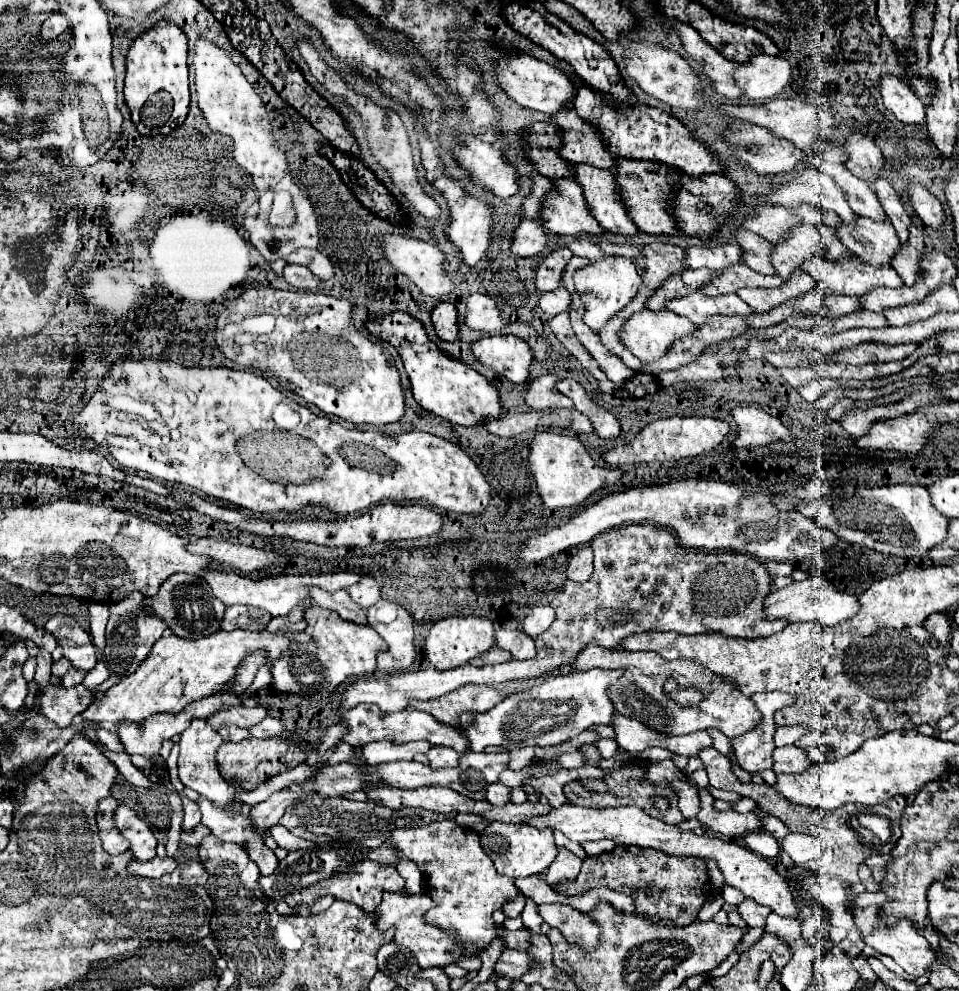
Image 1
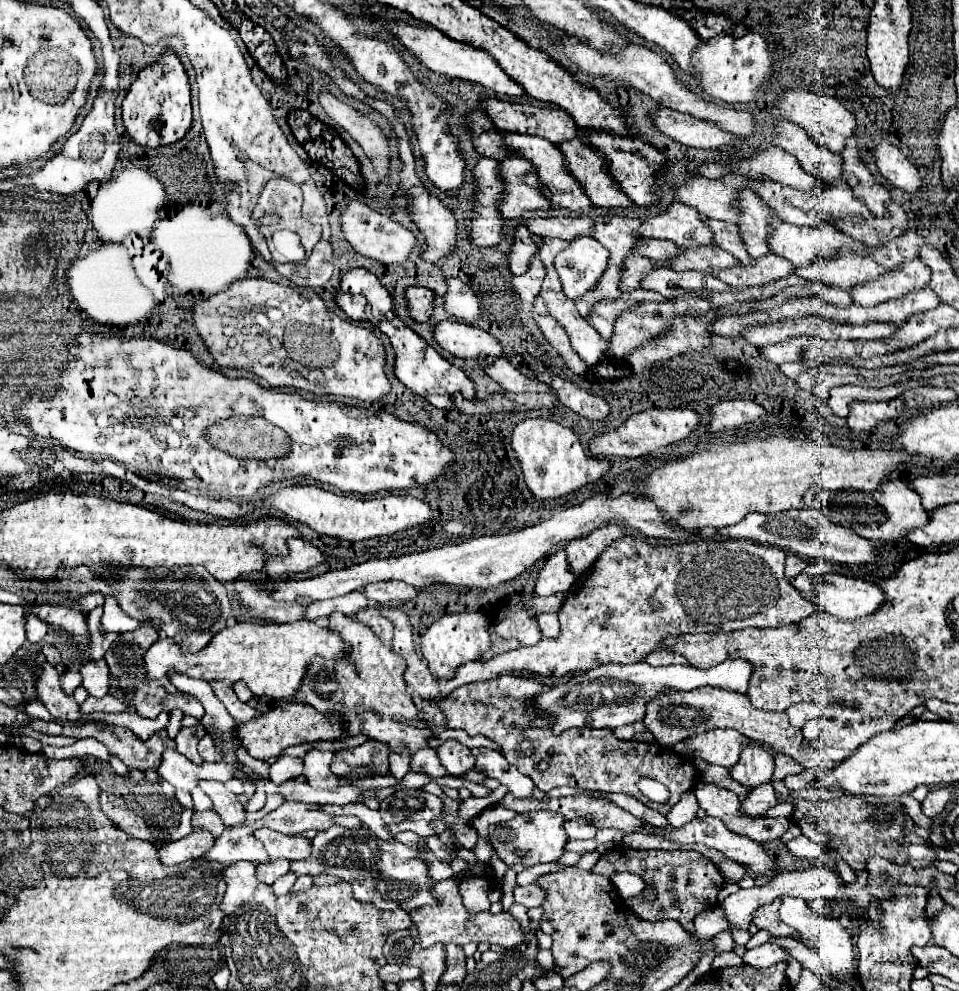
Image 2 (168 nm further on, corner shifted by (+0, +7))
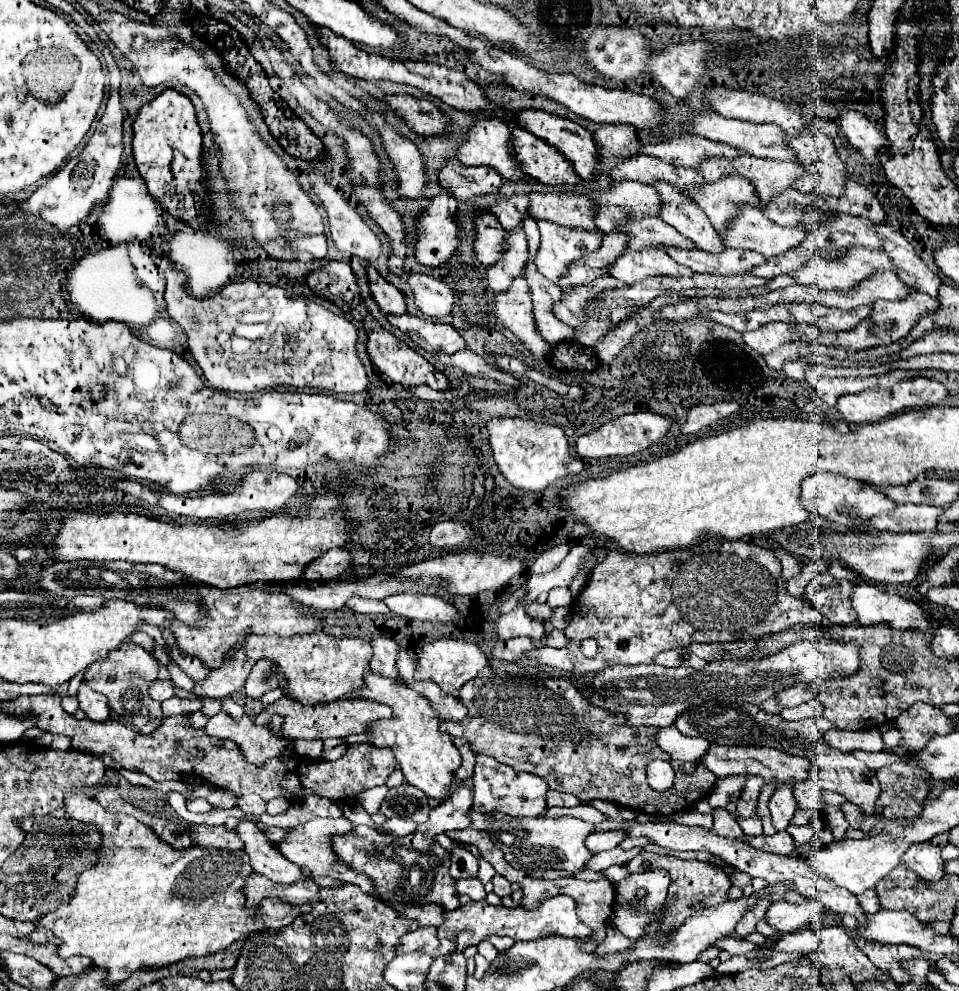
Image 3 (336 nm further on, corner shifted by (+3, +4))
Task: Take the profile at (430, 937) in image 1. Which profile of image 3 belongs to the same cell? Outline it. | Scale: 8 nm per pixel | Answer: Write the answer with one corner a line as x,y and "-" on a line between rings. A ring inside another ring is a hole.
458,896
460,906
456,910
444,912
444,922
436,928
438,938
448,938
456,944
456,950
464,950
468,946
476,946
480,940
488,936
510,936
512,940
536,940
544,936
578,936
578,938
588,938
592,930
588,930
578,918
576,918
576,902
570,896
554,896
548,900
542,900
542,904
536,910
522,910
520,906
516,908
506,908
506,906
490,906
486,900
474,902
468,896

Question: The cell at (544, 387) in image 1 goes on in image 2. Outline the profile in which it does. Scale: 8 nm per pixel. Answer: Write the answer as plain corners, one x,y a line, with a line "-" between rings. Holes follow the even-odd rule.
499,357
493,361
493,365
485,367
485,373
499,383
505,391
513,391
513,393
525,393
525,391
545,391
545,393
553,393
553,389
545,383
539,383
535,379
529,379
525,375
521,375
519,369
515,369
505,357

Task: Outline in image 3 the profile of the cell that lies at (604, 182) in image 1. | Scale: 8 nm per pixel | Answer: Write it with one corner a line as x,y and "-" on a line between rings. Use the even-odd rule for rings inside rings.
496,118
478,120
458,150
458,158
464,166
490,166
510,182
532,182
532,178
518,168
510,126

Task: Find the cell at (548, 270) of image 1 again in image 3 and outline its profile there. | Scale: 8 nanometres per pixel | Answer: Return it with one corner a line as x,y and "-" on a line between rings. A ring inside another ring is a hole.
482,214
476,224
476,242
474,242
476,258
484,266
498,264
502,254
508,250
506,230
492,214

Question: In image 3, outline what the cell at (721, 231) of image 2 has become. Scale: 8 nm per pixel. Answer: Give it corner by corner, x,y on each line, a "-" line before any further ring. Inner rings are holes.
654,184
654,188
664,200
664,206
660,210
660,218
664,222
674,226
690,240
696,240
696,244
700,244
700,248
706,252
722,254
726,250
726,244
712,228
708,216
704,216
704,212
692,202
692,198
684,196
682,192
678,192
678,188
670,184

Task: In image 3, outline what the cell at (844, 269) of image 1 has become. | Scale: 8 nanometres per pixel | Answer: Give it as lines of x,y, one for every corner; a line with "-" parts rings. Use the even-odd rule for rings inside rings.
742,208
742,216
736,218
736,224
728,228
722,240
730,248
754,250
772,258
796,248
804,240
804,232
772,222
758,208

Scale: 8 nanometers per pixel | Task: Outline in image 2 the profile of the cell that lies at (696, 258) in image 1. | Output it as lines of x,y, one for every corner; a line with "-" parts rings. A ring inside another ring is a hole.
677,201
671,203
665,213
645,217
637,233
643,237
669,239
675,245
683,245
683,247
713,243
709,227
701,223
701,215
695,209

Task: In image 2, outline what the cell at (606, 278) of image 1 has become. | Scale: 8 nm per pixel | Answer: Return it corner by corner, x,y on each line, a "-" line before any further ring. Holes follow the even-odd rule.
575,237
569,245
557,253
555,269
563,285
563,293
569,299
579,299
587,289
593,289
607,269
609,253
593,237

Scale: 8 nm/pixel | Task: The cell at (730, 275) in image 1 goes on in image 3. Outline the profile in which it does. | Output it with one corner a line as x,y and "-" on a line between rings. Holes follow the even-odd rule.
656,216
630,218
628,224
620,228
620,232
626,232
632,236
630,240
632,250
648,250
648,248
664,250
670,246
684,248
684,250
698,250
698,246
692,240
676,232
676,228
668,226
662,218
656,218

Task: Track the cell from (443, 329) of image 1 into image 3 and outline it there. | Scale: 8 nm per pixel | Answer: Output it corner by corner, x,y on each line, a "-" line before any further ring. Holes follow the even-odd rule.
368,266
368,278
370,278
370,290
374,294
374,300
378,302
382,312
394,316
406,314
406,296
396,286
386,282
374,266

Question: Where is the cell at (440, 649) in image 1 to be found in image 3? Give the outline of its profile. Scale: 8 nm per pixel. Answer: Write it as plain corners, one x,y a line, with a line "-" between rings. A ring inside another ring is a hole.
436,638
424,644
418,652
418,666
416,666
416,680
432,680
436,682
446,694
456,694
464,682
476,678
480,670
488,664
486,654
478,648
478,644
468,642
464,638

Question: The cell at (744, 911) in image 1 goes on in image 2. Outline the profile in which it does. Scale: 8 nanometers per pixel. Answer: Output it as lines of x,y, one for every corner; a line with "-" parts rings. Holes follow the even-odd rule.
775,899
771,905
763,905
755,911
755,917
753,917
753,923
759,927
759,929
765,929
777,937
795,937
795,929
791,929
789,925
785,925
781,919
779,919
779,905
781,905
781,899

